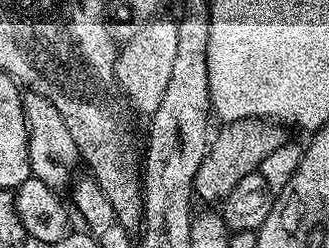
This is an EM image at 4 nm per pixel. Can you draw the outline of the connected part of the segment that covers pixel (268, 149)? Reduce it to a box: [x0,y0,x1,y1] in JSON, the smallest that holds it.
[194,120,288,202]

